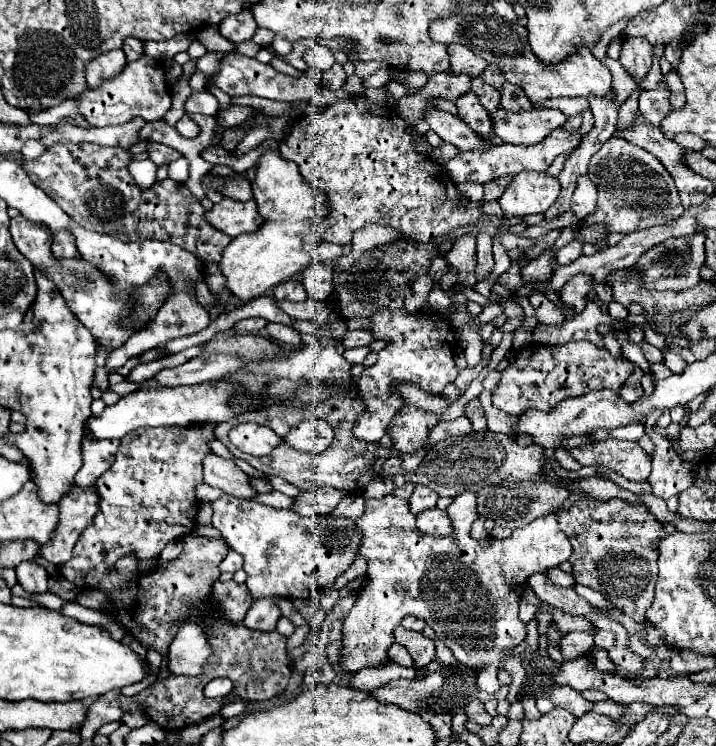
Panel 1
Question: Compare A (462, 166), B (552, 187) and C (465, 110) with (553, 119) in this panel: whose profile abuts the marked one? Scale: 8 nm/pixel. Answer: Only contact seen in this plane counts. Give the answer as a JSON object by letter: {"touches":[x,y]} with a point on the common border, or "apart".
{"A":{"touches":[536,142]},"B":"apart","C":{"touches":[491,122]}}

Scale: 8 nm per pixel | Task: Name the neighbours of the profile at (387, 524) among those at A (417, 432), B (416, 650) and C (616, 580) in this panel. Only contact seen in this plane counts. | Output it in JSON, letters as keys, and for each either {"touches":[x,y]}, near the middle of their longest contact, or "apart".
{"A":"apart","B":{"touches":[393,633]},"C":{"touches":[565,534]}}

